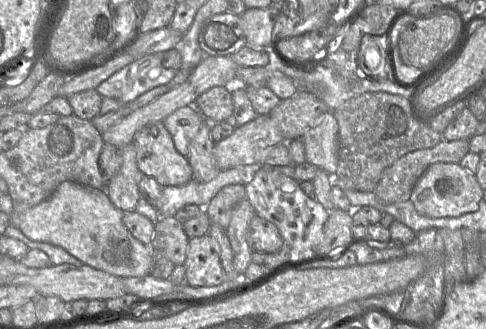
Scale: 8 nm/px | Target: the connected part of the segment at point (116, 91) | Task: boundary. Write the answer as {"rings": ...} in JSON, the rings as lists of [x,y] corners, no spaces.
{"rings":[[[156,52],[136,59],[100,83],[97,92],[102,97],[130,103],[150,89],[169,83],[177,70],[163,66],[163,53]]]}

